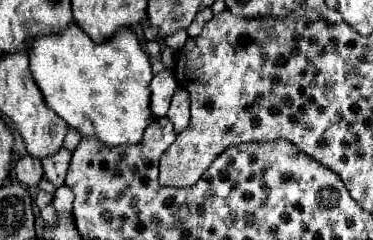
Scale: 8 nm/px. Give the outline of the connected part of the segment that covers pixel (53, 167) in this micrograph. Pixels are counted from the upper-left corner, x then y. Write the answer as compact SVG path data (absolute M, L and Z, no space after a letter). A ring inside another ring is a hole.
M61 148L57 152L57 156L49 156L47 160L41 160L43 168L45 168L45 178L53 186L63 186L65 184L69 160L71 160L71 150L67 150L67 148Z

